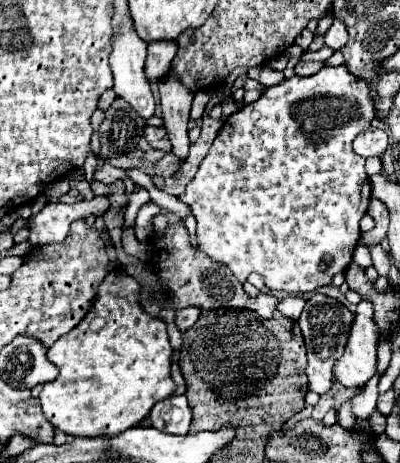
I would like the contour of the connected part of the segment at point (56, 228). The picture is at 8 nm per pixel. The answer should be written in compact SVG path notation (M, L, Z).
M109 195L93 197L91 201L77 201L73 205L49 201L33 219L27 221L27 227L31 231L29 243L33 247L63 243L73 221L87 219L89 215L103 217L109 209L109 203L111 203Z

